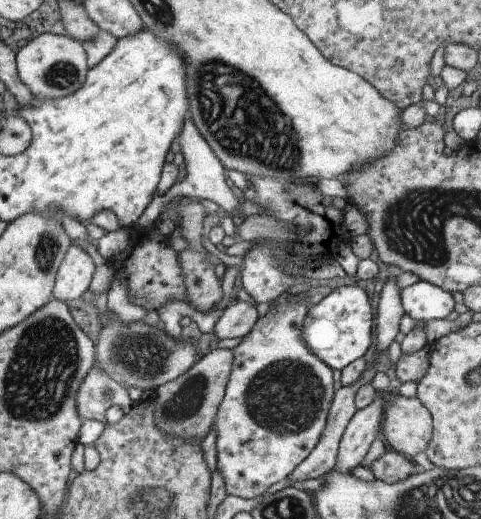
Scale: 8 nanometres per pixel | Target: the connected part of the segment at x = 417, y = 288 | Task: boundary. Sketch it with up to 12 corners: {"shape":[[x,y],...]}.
{"shape":[[426,281],[400,289],[414,320],[440,320],[453,297]]}

